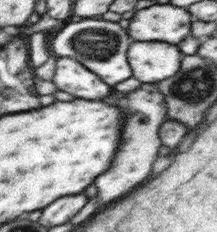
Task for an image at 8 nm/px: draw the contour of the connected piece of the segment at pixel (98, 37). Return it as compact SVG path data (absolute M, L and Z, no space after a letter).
M81 19L71 22L65 21L55 37L51 39L51 53L58 57L69 57L81 63L85 69L95 73L101 81L109 87L125 81L131 77L129 65L125 61L125 51L133 43L133 39L128 36L126 29L121 29L118 22L109 22L100 19Z

